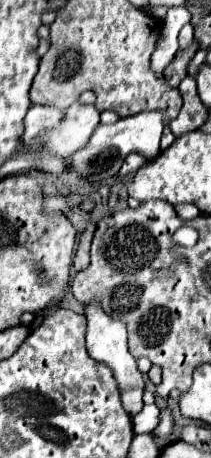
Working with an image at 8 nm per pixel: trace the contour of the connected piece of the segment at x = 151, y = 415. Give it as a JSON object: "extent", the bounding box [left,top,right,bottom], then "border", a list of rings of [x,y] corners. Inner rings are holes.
{"extent":[132,405,160,433],"border":[[[144,405],[142,411],[132,417],[134,433],[152,433],[158,425],[158,413],[160,409],[156,405]]]}

